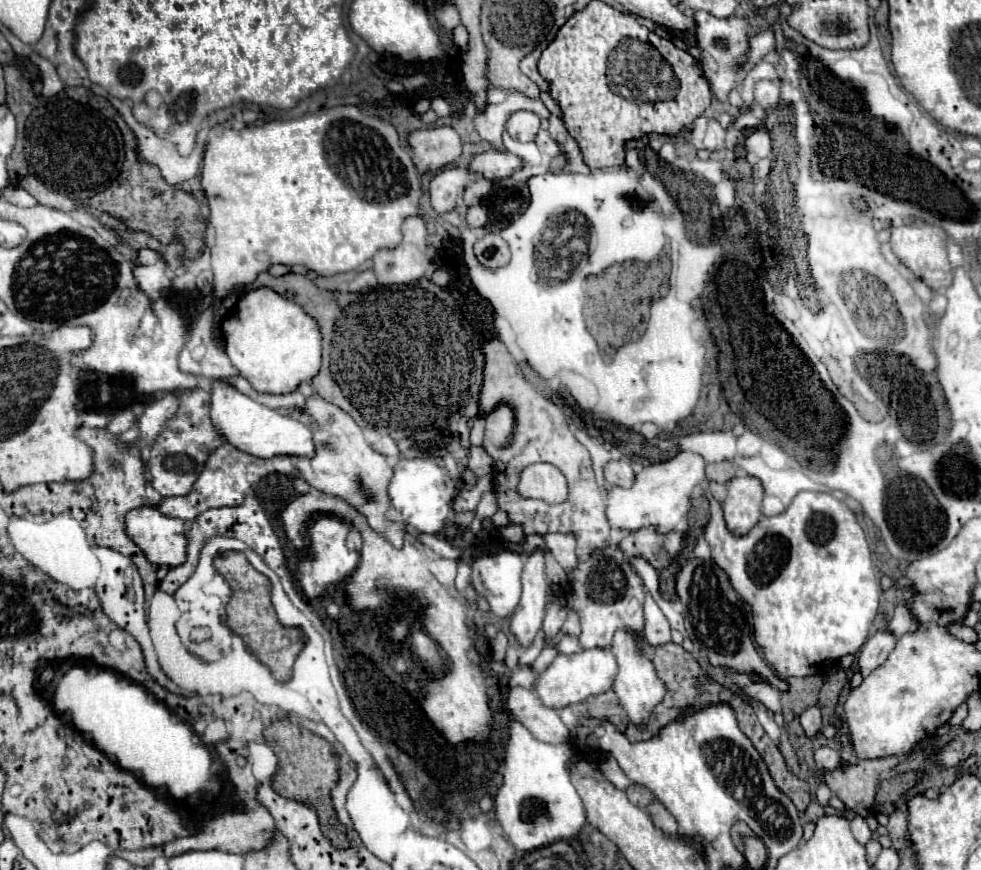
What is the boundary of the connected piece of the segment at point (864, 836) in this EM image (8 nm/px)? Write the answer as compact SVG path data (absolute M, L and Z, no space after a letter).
M855 815L855 817L851 819L851 833L853 833L853 837L855 837L861 845L867 845L867 841L871 839L871 831L869 831L869 827L867 827L867 821L865 821L863 817L859 817L859 815Z

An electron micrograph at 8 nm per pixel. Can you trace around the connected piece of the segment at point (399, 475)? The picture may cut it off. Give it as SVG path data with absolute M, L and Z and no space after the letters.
M401 459L393 469L393 477L389 481L387 491L389 491L391 505L401 513L401 517L407 525L417 527L421 533L435 535L447 521L449 507L451 507L459 487L461 487L461 483L451 481L447 477L447 471L437 467L433 459Z

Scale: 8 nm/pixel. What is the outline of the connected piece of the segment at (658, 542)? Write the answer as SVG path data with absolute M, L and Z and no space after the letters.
M647 527L635 533L627 533L619 541L619 549L627 555L629 561L635 557L643 557L655 569L659 569L659 567L667 567L669 561L679 553L681 539L683 539L681 533L659 535L657 531L653 531L653 527Z

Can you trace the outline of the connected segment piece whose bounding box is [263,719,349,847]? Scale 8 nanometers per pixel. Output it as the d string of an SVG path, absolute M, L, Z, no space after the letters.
M291 719L273 721L263 731L263 735L265 735L267 745L275 751L275 755L279 759L277 773L273 775L273 781L271 781L273 791L277 791L279 795L285 795L287 799L301 801L301 803L317 809L319 813L323 813L323 817L325 817L323 835L329 839L329 833L331 833L331 843L335 847L349 847L349 841L345 839L345 829L339 827L339 821L335 817L331 797L329 797L329 793L337 781L337 763L339 763L337 753L333 751L333 745L329 741L325 741L323 737L291 723Z

